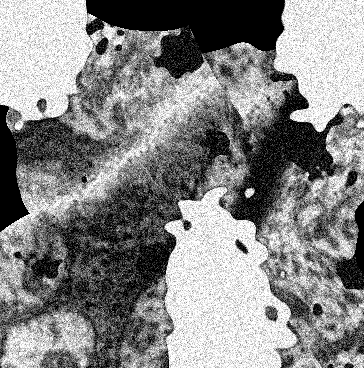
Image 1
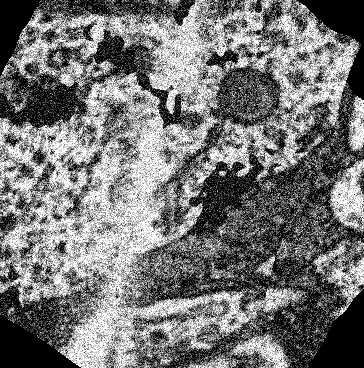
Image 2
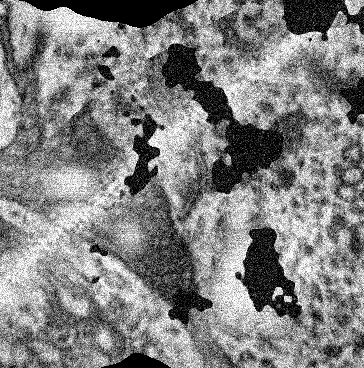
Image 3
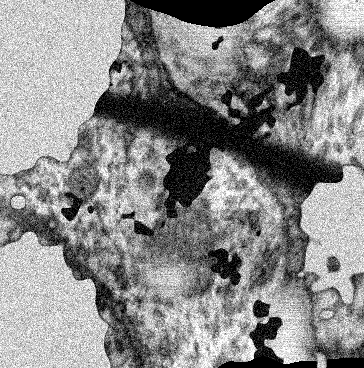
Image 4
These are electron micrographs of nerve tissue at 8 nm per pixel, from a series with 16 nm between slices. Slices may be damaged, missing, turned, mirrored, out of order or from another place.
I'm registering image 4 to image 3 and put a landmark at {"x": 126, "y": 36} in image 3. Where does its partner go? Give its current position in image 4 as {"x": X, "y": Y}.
{"x": 195, "y": 338}

